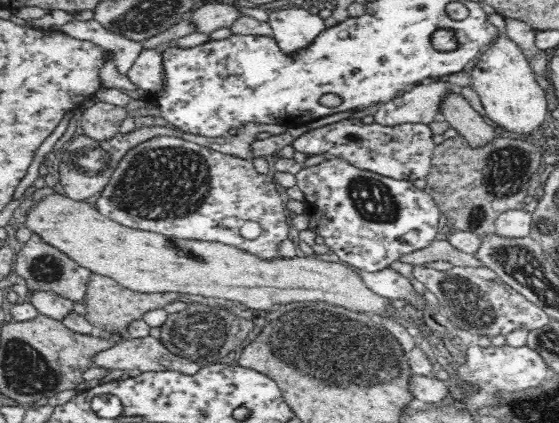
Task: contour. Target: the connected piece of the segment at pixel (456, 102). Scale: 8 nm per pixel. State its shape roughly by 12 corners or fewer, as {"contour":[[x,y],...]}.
{"contour":[[460,93],[449,94],[441,115],[481,148],[502,135]]}

